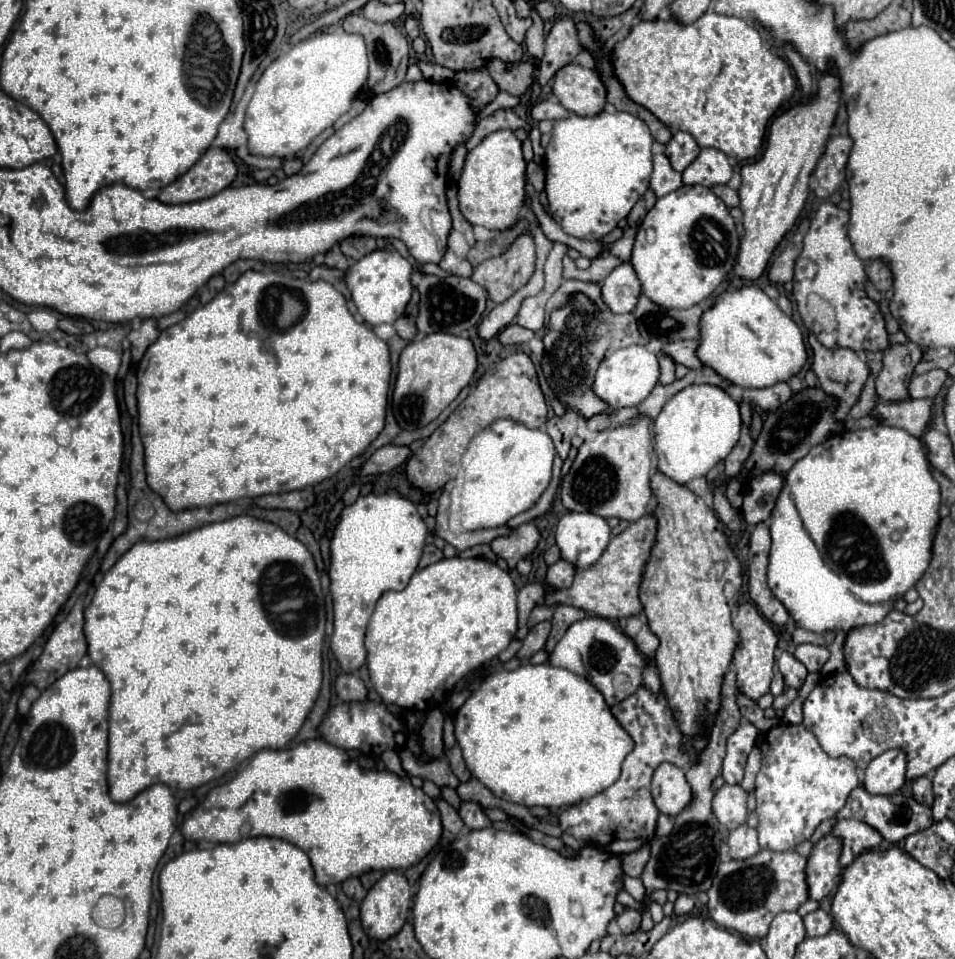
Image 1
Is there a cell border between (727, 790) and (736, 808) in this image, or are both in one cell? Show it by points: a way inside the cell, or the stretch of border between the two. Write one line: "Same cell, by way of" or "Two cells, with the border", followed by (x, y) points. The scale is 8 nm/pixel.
Same cell, by way of (729, 801)

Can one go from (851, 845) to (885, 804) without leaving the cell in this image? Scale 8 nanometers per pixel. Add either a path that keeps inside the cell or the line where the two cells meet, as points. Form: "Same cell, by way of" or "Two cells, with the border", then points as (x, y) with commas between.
Two cells, with the border (854, 819), (859, 819), (870, 825), (872, 829), (878, 831), (882, 835), (882, 839), (884, 839), (884, 845)

